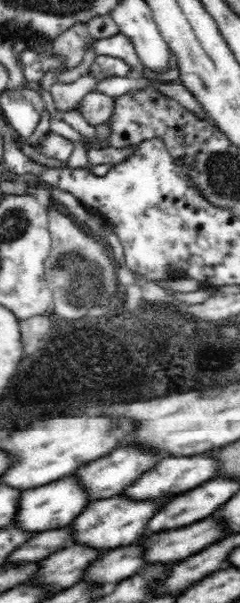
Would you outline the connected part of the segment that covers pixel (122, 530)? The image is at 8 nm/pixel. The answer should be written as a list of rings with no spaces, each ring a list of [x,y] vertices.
[[[122,494],[108,499],[93,500],[82,511],[82,515],[78,515],[67,527],[74,530],[74,543],[76,544],[102,548],[103,550],[126,547],[139,543],[142,537],[149,533],[147,528],[152,517],[156,517],[160,513],[160,509],[166,503],[170,503],[177,495],[164,494],[160,497],[135,500]]]

